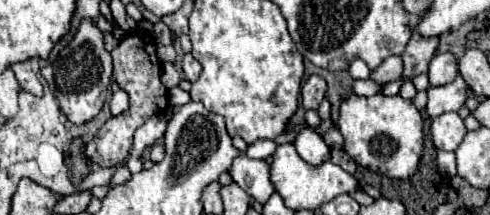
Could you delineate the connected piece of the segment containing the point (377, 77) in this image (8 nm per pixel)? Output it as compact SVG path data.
M388 56L376 70L370 72L370 80L374 80L378 86L386 86L388 82L402 78L402 62L400 56Z

